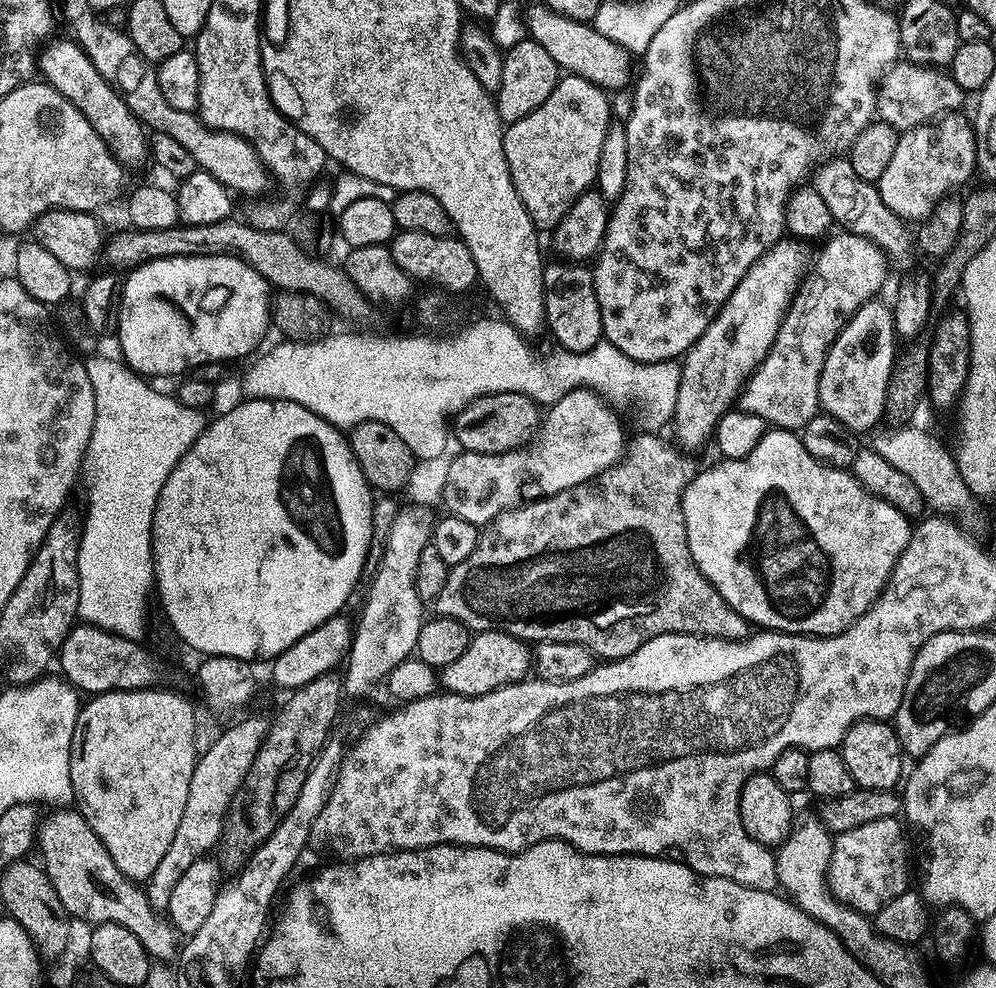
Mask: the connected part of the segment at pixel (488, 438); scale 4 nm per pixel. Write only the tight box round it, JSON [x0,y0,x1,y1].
[454,392,542,452]

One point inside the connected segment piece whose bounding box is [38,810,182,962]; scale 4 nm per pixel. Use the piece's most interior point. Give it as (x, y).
(92, 889)

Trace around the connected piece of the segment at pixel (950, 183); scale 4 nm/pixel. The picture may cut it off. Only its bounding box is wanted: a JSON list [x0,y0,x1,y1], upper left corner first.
[878,114,978,222]

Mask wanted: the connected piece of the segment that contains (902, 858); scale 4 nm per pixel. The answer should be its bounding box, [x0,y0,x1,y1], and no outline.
[828,818,909,914]

